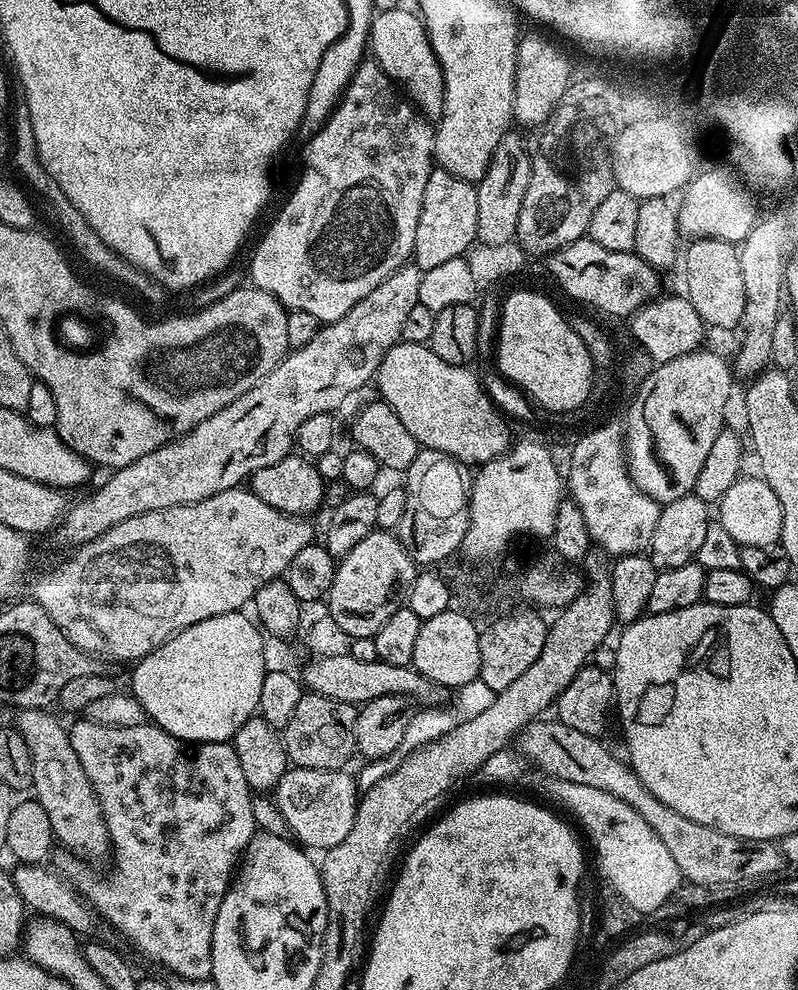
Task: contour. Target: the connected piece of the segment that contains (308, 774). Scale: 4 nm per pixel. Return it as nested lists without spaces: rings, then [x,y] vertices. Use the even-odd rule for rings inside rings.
[[[292,766],[278,782],[274,799],[278,810],[282,810],[282,818],[286,818],[286,826],[290,826],[292,836],[305,849],[327,850],[338,846],[338,842],[342,842],[342,838],[350,834],[350,826],[354,826],[358,780],[348,770],[314,770]]]

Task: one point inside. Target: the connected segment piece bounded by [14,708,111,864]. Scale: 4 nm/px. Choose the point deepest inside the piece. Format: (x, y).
(60, 785)

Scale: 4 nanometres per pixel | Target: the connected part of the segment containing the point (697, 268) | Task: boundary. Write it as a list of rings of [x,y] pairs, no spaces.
[[[693,239],[683,249],[684,284],[688,301],[698,310],[705,325],[732,328],[741,323],[746,310],[746,289],[743,282],[742,262],[735,243],[718,239]]]

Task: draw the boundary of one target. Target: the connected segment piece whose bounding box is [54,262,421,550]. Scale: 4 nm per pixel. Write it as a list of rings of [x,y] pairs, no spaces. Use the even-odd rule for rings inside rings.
[[[414,262],[403,264],[390,278],[382,282],[382,286],[374,286],[366,298],[332,324],[321,327],[320,332],[306,346],[289,351],[280,364],[266,374],[262,382],[258,382],[242,398],[234,398],[230,406],[218,410],[206,422],[194,426],[192,432],[171,440],[166,446],[158,450],[150,450],[150,454],[142,454],[138,462],[130,462],[130,466],[115,469],[112,476],[101,488],[96,489],[92,496],[78,504],[73,503],[65,511],[63,520],[56,525],[54,537],[64,550],[75,550],[80,545],[106,534],[118,522],[126,522],[126,518],[134,518],[138,514],[146,514],[154,510],[166,510],[170,506],[182,506],[202,502],[202,498],[210,498],[222,490],[239,488],[255,472],[262,470],[262,466],[274,466],[282,458],[286,458],[293,451],[294,437],[302,422],[314,414],[323,412],[335,413],[336,407],[347,398],[351,392],[356,392],[364,383],[375,377],[378,366],[387,352],[401,343],[402,325],[414,305],[419,304],[418,282],[420,281],[420,267]]]

